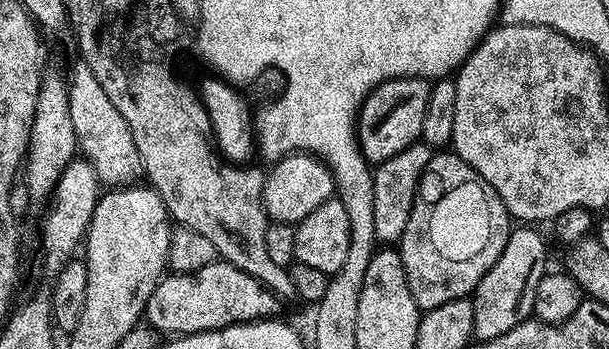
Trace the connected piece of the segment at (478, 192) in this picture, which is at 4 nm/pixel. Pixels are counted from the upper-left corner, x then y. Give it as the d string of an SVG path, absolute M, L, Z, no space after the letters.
M453 152L431 153L414 197L408 224L400 239L400 253L408 288L419 311L425 312L440 304L448 304L448 300L473 295L488 268L492 268L492 264L500 260L511 229L512 219L500 196L496 196L490 185L463 158Z

